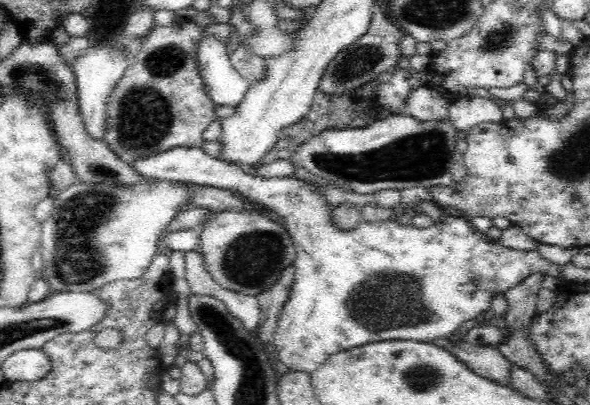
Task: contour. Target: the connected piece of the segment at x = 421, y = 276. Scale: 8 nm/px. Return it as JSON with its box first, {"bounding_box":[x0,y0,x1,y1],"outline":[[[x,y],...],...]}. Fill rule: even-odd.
{"bounding_box":[130,147,559,374],"outline":[[[173,147],[168,151],[135,159],[130,167],[146,178],[171,182],[225,188],[245,200],[263,207],[279,218],[287,228],[297,249],[291,266],[295,267],[294,281],[275,330],[274,353],[290,370],[313,374],[336,352],[349,350],[373,341],[382,340],[435,340],[457,337],[457,328],[467,320],[483,318],[494,295],[505,294],[533,272],[558,279],[559,265],[545,260],[538,250],[521,251],[496,244],[495,239],[480,234],[467,217],[447,216],[443,223],[428,228],[401,226],[394,220],[365,223],[349,231],[341,231],[332,220],[332,210],[309,181],[294,176],[265,178],[245,173],[239,165],[223,162],[207,155],[197,147]]]}

